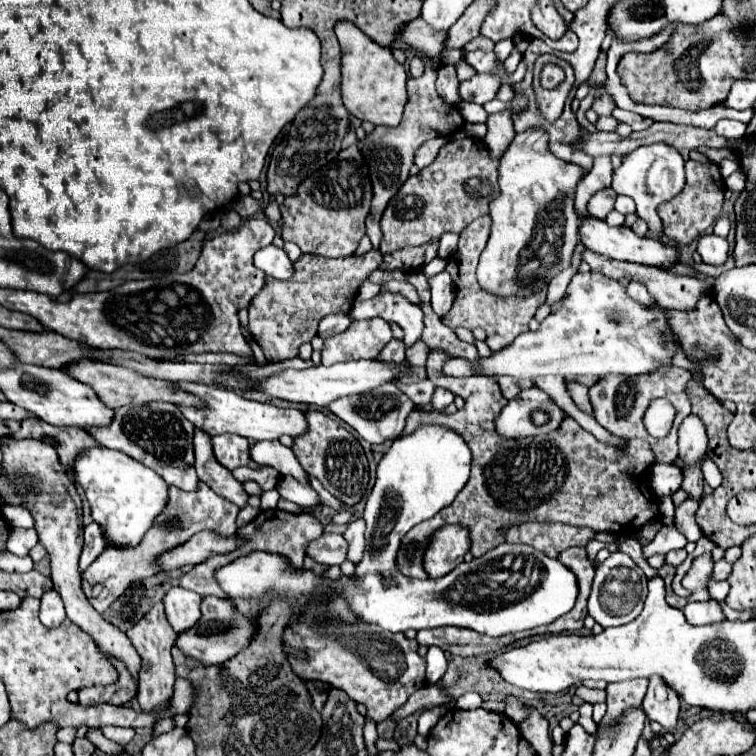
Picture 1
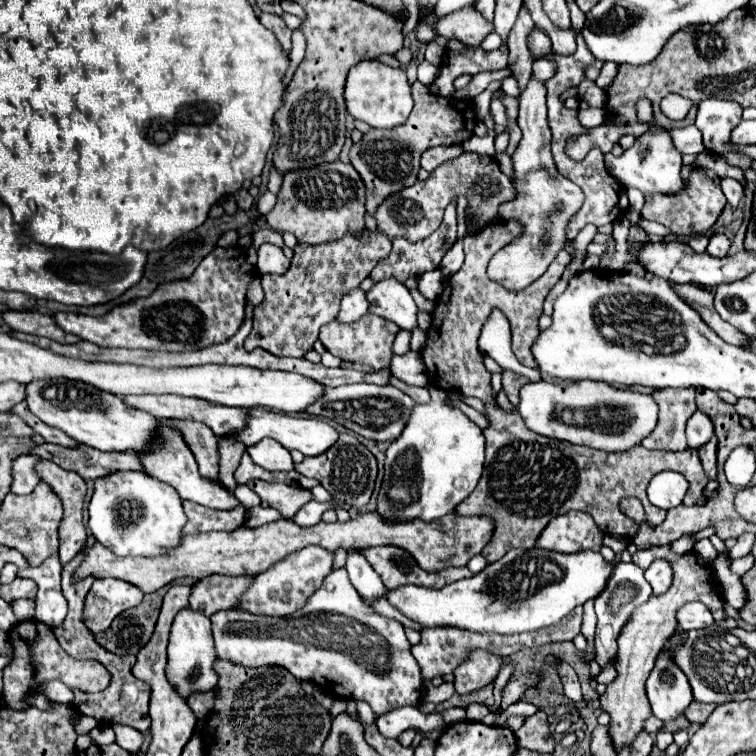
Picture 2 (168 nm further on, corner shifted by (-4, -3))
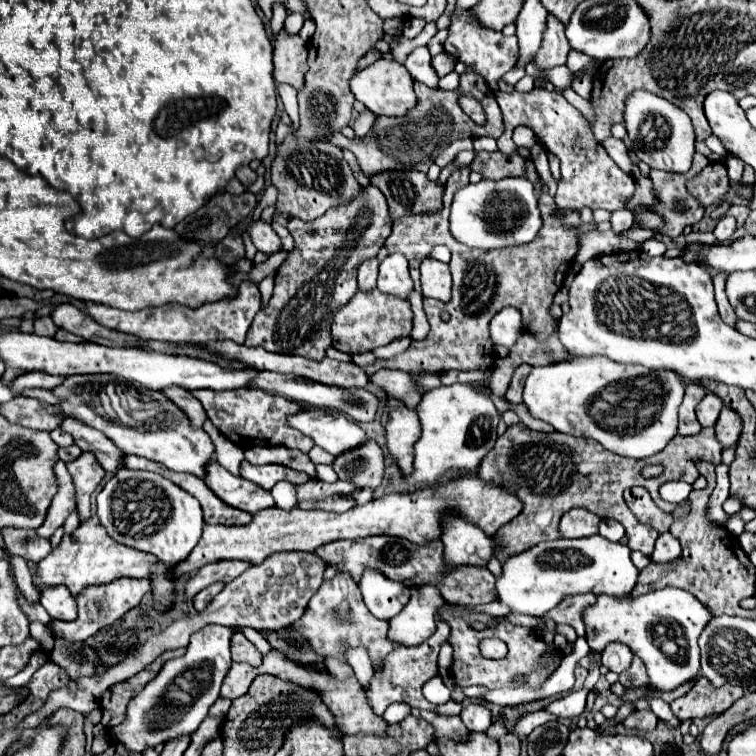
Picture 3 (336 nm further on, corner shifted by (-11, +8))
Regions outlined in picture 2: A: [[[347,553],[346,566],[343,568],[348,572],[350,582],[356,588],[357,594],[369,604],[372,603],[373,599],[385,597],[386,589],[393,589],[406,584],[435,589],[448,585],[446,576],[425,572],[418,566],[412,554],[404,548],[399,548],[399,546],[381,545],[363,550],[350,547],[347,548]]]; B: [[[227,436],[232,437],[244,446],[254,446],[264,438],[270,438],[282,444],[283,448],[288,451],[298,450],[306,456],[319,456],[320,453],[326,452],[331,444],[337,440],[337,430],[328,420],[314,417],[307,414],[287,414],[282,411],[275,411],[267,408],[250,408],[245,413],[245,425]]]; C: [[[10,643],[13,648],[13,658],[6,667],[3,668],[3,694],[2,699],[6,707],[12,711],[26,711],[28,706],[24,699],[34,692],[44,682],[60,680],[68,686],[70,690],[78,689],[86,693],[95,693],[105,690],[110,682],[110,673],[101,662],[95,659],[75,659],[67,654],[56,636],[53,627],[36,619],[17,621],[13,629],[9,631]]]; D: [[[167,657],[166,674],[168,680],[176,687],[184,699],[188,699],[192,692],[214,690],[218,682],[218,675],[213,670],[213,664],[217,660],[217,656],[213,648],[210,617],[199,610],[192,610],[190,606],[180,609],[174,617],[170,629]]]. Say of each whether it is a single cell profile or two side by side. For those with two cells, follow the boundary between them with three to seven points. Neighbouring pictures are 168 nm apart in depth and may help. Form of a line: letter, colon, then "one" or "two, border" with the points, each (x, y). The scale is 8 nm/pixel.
A: two, border (362, 550), (367, 562), (386, 588)
B: one
C: one
D: one

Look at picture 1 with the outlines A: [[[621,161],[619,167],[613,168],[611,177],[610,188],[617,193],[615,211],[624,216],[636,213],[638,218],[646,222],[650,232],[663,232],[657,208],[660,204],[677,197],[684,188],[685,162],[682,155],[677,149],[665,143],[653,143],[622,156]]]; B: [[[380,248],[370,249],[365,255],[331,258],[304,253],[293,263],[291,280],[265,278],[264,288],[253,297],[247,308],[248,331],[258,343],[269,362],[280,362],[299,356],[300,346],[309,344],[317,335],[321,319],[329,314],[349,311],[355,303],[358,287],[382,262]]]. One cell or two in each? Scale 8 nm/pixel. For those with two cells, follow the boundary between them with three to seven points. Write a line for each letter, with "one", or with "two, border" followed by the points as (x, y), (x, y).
A: two, border (617, 194), (629, 196), (633, 200), (635, 212)
B: one

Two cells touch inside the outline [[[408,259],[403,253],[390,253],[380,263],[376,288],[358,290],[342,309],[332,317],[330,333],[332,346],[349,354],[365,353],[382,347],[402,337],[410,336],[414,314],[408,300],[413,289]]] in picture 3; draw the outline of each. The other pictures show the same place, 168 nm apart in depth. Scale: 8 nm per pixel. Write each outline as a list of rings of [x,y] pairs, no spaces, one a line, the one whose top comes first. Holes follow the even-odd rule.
[[[390,253],[380,263],[376,288],[381,292],[408,300],[413,289],[408,259],[403,253]]]
[[[380,289],[358,290],[342,309],[332,317],[330,333],[332,346],[337,351],[349,354],[365,353],[382,347],[402,337],[410,336],[414,314],[409,300],[394,297]]]

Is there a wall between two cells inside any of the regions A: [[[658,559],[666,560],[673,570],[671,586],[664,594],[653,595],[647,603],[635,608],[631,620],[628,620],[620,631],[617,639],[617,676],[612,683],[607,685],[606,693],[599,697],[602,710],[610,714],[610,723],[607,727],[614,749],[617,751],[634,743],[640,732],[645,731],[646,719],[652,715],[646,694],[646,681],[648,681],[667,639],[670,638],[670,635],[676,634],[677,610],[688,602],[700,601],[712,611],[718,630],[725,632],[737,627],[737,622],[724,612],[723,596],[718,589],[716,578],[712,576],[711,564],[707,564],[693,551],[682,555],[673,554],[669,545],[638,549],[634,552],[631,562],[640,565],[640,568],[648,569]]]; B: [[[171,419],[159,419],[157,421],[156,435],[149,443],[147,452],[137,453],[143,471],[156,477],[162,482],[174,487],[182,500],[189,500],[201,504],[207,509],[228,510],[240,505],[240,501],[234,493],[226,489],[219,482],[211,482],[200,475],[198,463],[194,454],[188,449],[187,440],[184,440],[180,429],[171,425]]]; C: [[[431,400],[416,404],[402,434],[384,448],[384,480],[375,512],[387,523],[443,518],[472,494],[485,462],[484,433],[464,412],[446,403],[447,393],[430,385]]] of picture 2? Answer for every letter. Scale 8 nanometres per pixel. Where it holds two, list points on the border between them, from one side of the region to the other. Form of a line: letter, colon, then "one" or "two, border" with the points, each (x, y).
A: one
B: one
C: one

